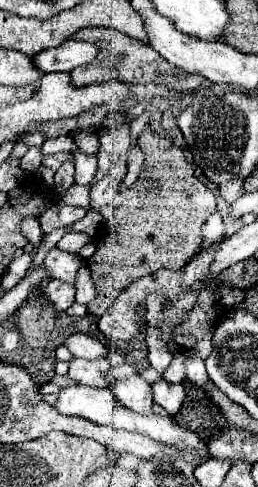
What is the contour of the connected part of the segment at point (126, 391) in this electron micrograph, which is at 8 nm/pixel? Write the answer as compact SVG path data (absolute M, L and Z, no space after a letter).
M124 377L114 383L114 393L124 407L138 413L152 413L152 387L140 377Z

